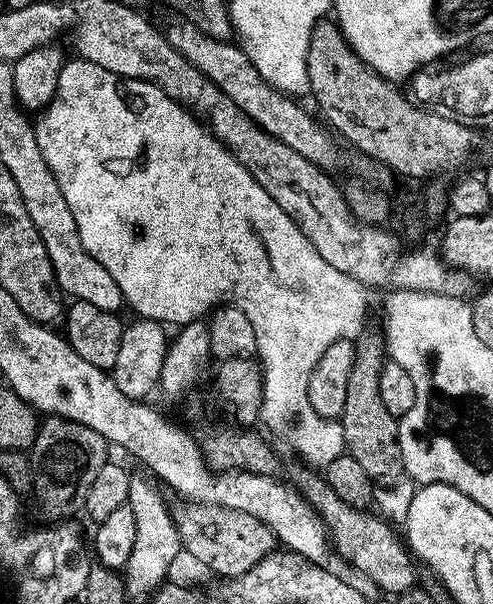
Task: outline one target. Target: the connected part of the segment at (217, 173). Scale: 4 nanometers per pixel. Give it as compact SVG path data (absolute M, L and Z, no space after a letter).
M71 58L62 67L60 81L58 82L58 92L54 94L54 99L37 116L34 123L36 141L40 145L40 153L44 153L44 161L48 161L48 169L60 181L60 189L64 192L64 198L68 201L68 209L72 209L72 217L76 217L76 229L80 229L80 241L108 273L112 273L112 281L120 285L125 306L131 307L135 316L144 319L154 319L163 325L183 325L190 322L201 320L207 314L206 302L209 299L222 299L218 301L229 301L233 306L240 310L252 321L252 329L256 329L258 346L264 352L270 351L270 363L263 362L262 368L262 405L260 408L261 426L275 427L282 431L285 427L298 423L298 435L294 439L294 447L298 450L306 465L314 469L324 469L336 461L344 453L342 441L342 429L338 419L325 419L312 409L310 397L308 395L309 381L312 371L316 369L316 361L324 357L328 345L336 345L336 341L348 339L357 340L358 336L367 330L366 327L366 295L367 288L363 287L360 281L352 281L352 277L347 277L345 273L336 273L320 253L316 253L316 245L304 237L304 233L260 189L256 177L248 173L248 169L235 159L234 154L222 144L213 131L209 130L201 118L195 117L182 104L176 102L168 93L164 93L155 83L146 83L143 79L121 79L112 74L108 69L104 69L95 63L89 63L87 59Z

